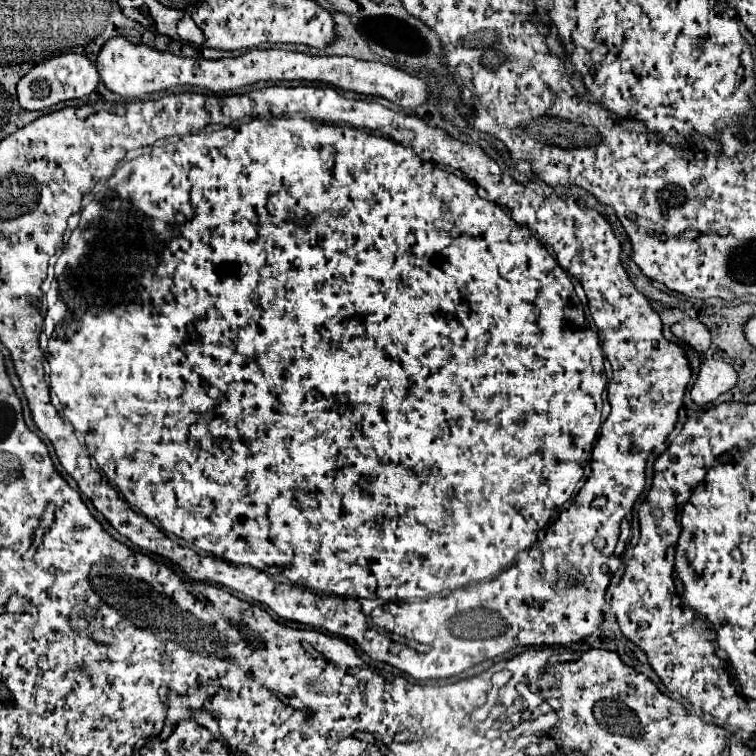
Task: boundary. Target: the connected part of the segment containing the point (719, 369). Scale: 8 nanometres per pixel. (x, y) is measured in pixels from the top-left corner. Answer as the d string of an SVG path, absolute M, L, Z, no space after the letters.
M707 359L701 365L699 377L691 389L691 399L699 405L705 407L713 403L719 395L727 393L737 385L737 371L721 361L721 359Z

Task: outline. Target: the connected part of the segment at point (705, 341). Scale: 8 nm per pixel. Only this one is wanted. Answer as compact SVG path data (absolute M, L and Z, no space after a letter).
M686 318L681 319L671 327L673 335L695 349L698 353L705 354L711 345L711 333L701 322Z

